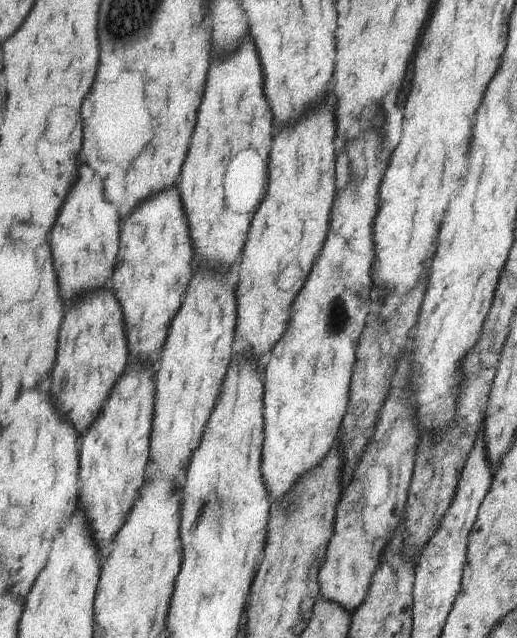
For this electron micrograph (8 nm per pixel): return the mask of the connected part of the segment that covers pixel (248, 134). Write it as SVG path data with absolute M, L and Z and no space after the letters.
M251 35L243 39L239 49L227 55L221 55L219 59L213 59L213 67L209 71L209 87L205 91L205 99L201 103L201 115L197 119L197 131L193 135L193 147L189 149L189 159L185 163L185 171L181 177L181 195L185 195L185 211L189 211L189 221L193 223L193 239L195 239L193 245L197 247L197 253L199 253L199 267L205 267L205 263L213 263L211 267L229 269L239 257L239 253L243 253L255 213L241 215L241 213L229 211L224 186L225 173L233 157L249 147L255 147L263 155L263 159L269 161L275 125L273 125L271 105L263 87L265 87L265 75L261 67L261 57L257 53L257 47Z

